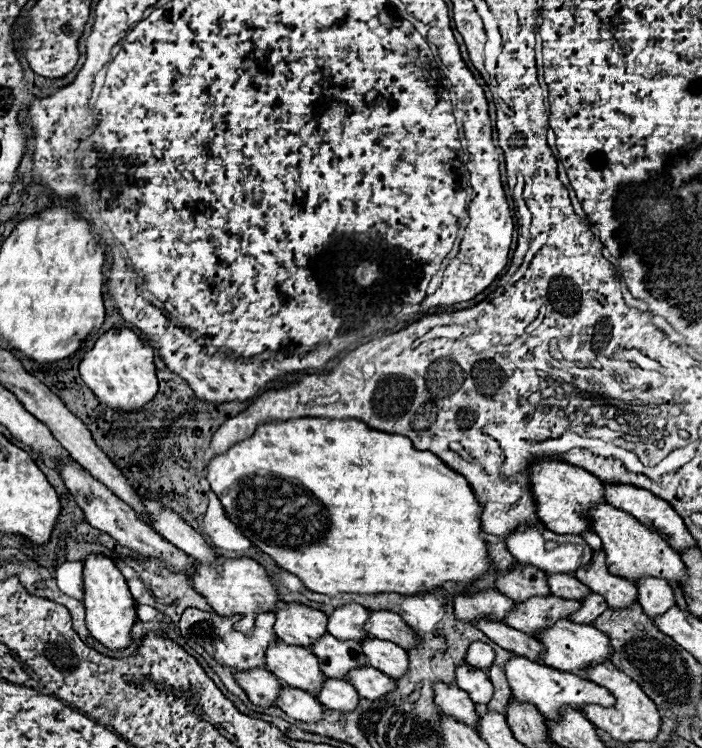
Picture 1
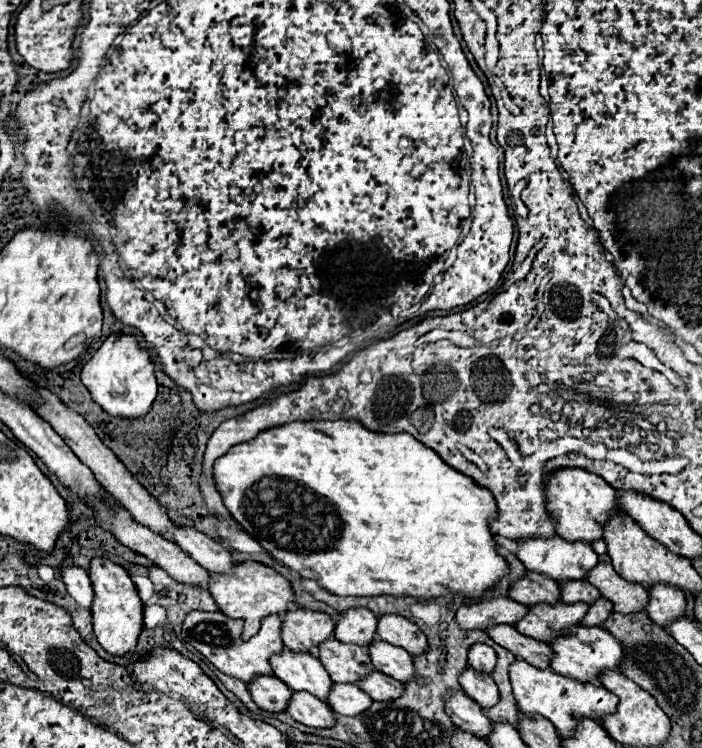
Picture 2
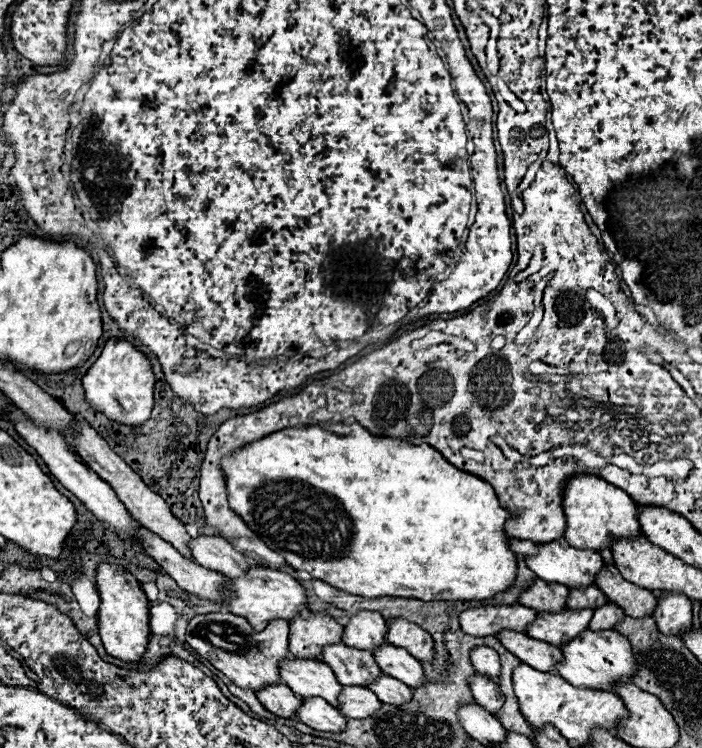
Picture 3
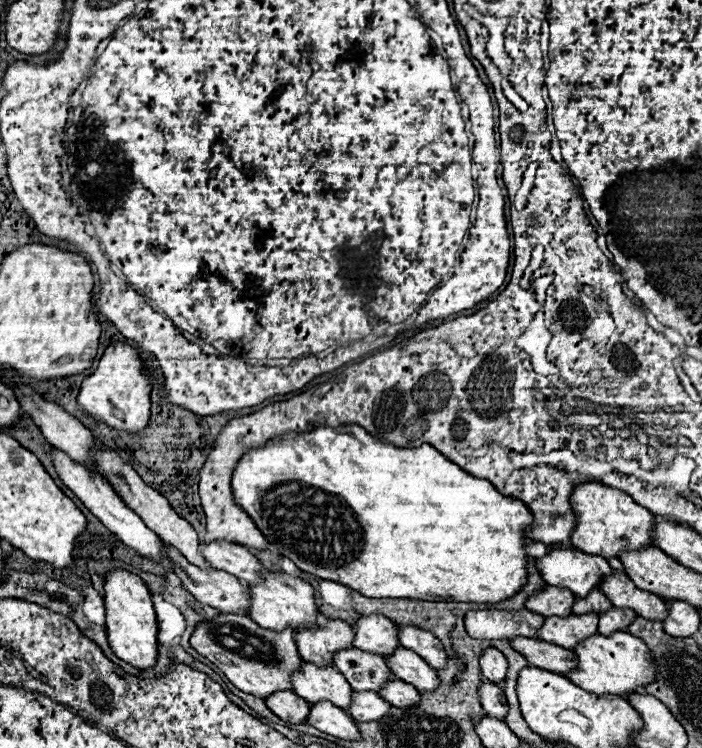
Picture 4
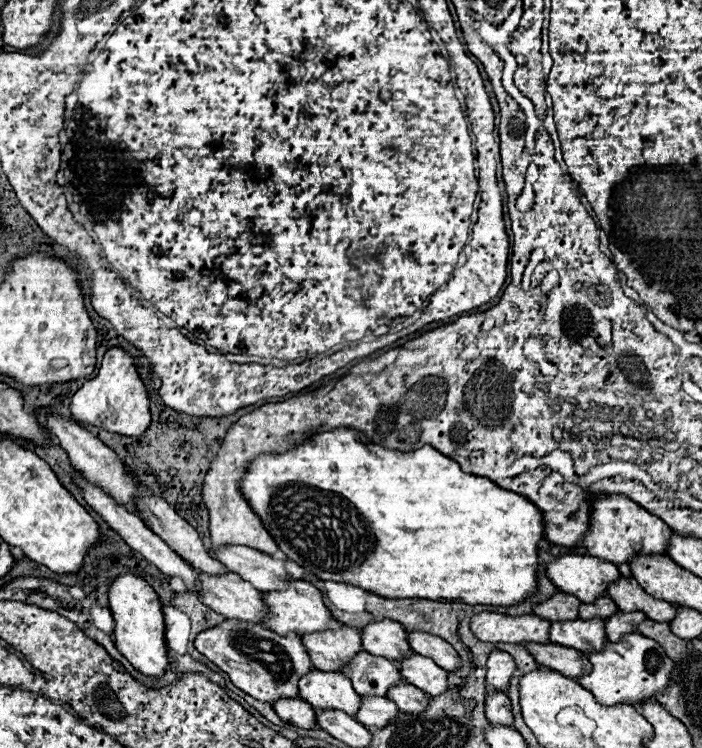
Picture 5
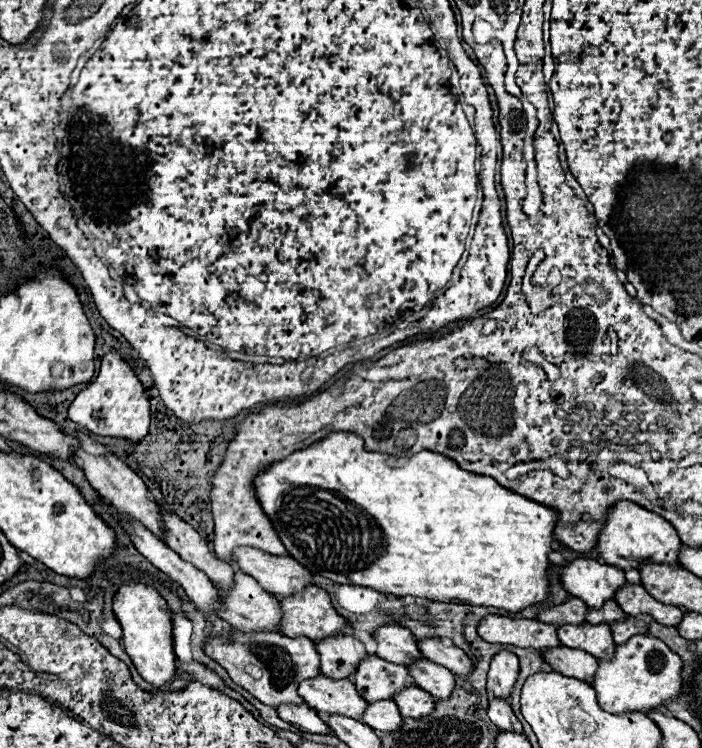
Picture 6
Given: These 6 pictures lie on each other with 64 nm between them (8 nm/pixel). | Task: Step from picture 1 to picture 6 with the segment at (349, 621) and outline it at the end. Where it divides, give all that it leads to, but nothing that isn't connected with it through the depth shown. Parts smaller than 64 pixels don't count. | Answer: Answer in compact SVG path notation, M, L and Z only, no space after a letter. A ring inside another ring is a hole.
M386 624L374 630L372 638L378 646L376 654L388 662L410 664L422 658L412 632L400 624Z

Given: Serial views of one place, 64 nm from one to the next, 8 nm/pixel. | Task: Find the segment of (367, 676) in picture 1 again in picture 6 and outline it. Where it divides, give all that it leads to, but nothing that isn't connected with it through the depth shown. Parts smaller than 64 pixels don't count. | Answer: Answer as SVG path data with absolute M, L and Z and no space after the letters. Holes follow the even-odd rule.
M404 688L402 692L394 694L394 702L398 704L402 716L422 718L428 716L434 710L434 698L428 692L422 692L422 688Z

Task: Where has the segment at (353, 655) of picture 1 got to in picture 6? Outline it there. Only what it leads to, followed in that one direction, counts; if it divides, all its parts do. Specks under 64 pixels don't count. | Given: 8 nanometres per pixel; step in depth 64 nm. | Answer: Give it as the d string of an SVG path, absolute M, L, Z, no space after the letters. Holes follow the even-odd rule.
M368 654L364 660L360 660L354 672L354 684L364 700L376 702L394 700L394 692L400 692L402 688L408 688L414 682L410 680L406 666L392 664Z

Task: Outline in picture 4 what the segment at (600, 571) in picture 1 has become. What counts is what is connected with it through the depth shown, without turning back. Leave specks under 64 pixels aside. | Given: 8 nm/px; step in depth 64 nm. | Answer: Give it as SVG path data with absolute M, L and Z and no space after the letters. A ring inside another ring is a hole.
M612 570L608 576L602 578L600 590L610 598L614 606L634 610L642 618L650 620L664 620L666 618L666 604L652 592L644 592L634 586L632 580L626 578L622 570Z

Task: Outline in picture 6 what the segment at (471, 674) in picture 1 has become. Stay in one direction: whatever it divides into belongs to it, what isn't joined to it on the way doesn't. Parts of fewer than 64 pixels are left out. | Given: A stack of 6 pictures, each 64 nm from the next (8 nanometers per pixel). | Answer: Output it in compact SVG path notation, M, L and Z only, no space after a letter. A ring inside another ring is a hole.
M492 698L488 704L488 718L500 728L500 730L514 730L522 732L522 724L514 716L510 702L504 698Z

